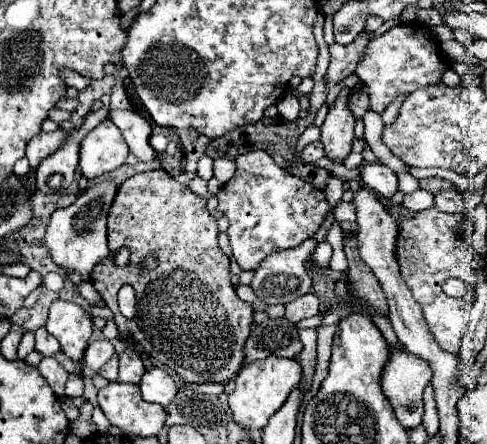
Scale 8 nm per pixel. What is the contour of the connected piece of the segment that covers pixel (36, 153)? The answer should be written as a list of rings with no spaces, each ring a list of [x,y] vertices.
[[[55,130],[55,132],[49,132],[49,134],[39,132],[37,136],[33,136],[31,142],[27,144],[27,150],[25,150],[25,158],[29,160],[31,168],[37,168],[39,162],[45,156],[53,154],[55,150],[59,150],[65,138],[67,138],[67,132],[63,132],[63,130]]]

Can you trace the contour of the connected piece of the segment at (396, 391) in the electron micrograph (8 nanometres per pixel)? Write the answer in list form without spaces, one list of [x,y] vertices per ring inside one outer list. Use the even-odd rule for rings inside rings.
[[[389,348],[389,362],[385,364],[383,372],[381,372],[381,388],[385,398],[391,402],[397,420],[405,426],[405,428],[415,428],[421,424],[421,416],[423,416],[423,390],[429,384],[433,376],[433,370],[429,366],[427,360],[407,352],[405,348]]]

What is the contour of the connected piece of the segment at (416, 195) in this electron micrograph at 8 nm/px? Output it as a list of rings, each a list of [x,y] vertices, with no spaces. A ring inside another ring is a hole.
[[[415,190],[411,194],[407,194],[401,202],[403,208],[411,210],[411,212],[421,212],[421,210],[427,210],[433,206],[433,194],[425,192],[425,190]]]

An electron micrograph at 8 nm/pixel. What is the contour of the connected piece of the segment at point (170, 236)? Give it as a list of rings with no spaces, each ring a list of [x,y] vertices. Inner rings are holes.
[[[163,168],[143,172],[121,184],[109,210],[107,228],[111,254],[95,264],[91,270],[91,282],[115,316],[115,324],[121,334],[119,340],[131,338],[133,342],[141,344],[151,358],[191,384],[227,382],[235,378],[241,370],[241,352],[253,322],[253,308],[237,298],[229,280],[229,260],[217,246],[219,228],[217,220],[207,210],[207,198],[193,194],[189,186],[179,184]],[[121,246],[131,248],[131,264],[125,268],[113,264],[113,254]],[[141,252],[153,252],[159,266],[155,270],[141,270]],[[123,284],[131,284],[135,290],[137,314],[133,318],[125,318],[117,306],[117,292]]]

